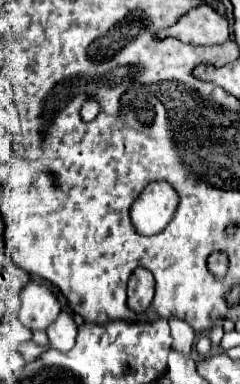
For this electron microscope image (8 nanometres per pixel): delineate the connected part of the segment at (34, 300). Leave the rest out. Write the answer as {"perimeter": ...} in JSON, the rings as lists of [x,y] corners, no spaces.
{"perimeter":[[[30,282],[20,294],[20,310],[18,310],[18,320],[34,330],[46,330],[60,314],[60,302],[58,298],[40,284]]]}

